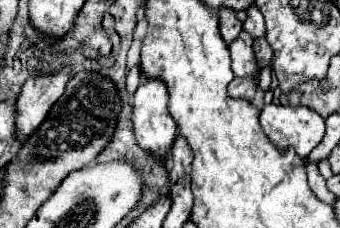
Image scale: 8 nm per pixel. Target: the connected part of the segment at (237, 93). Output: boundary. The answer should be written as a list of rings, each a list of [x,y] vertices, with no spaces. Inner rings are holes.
[[[234,79],[234,81],[230,81],[230,85],[228,85],[228,93],[232,95],[232,97],[242,97],[242,99],[248,99],[248,101],[252,101],[252,97],[254,97],[254,93],[256,93],[256,83],[254,83],[254,79]]]

